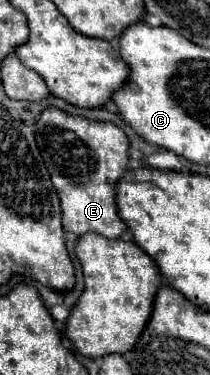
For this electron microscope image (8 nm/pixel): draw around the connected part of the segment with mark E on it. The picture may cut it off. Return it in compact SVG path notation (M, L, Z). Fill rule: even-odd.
M51 106L35 122L35 142L61 200L63 228L75 236L95 232L107 238L119 238L127 226L117 214L113 184L129 170L129 142L125 132L115 124L73 116Z

